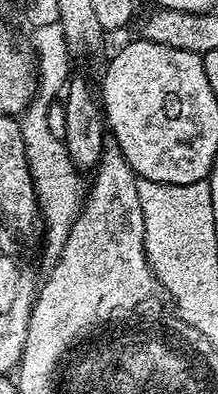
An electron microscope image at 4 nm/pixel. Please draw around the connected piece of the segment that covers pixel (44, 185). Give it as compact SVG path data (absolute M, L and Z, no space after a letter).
M59 22L40 25L33 28L31 33L32 45L36 51L36 55L34 54L34 69L37 73L36 95L27 110L21 114L20 124L26 144L26 161L30 165L31 179L34 181L39 216L42 226L44 225L44 245L39 270L47 275L53 271L54 265L62 255L70 229L73 228L74 221L83 207L88 187L63 140L57 139L57 136L55 139L54 131L50 127L49 115L52 103L55 99L57 102L63 94L72 75L70 72L72 54L69 46L66 45L65 33Z

